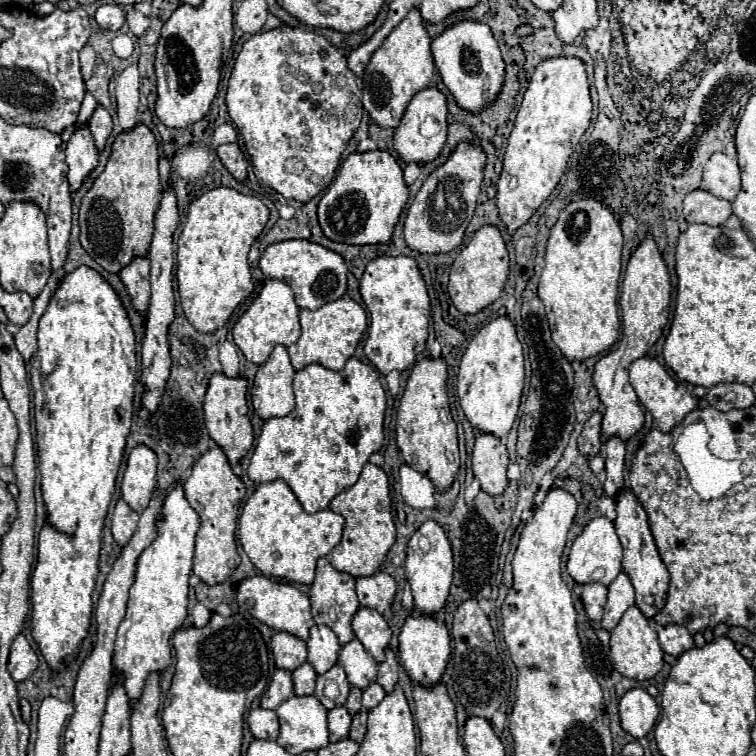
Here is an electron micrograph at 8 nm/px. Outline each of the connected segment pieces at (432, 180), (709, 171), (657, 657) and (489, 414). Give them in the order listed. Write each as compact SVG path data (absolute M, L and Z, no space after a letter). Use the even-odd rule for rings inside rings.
M460 142L446 164L442 164L428 176L428 180L416 194L404 222L404 238L410 250L418 254L446 254L462 244L464 230L474 216L484 164L486 154L480 146L472 142Z
M724 152L712 154L704 166L700 188L714 194L716 198L732 202L740 192L740 168L738 162Z
M630 606L622 620L618 622L618 626L612 630L612 638L610 638L610 660L614 664L614 668L632 680L650 680L654 678L662 666L664 666L664 650L658 644L658 634L652 626L652 622L638 610L638 606Z
M500 316L486 324L468 344L460 366L458 366L458 402L468 418L468 422L476 428L476 432L494 434L496 438L504 438L512 422L516 420L520 394L524 388L524 354L522 346L516 338L514 324Z

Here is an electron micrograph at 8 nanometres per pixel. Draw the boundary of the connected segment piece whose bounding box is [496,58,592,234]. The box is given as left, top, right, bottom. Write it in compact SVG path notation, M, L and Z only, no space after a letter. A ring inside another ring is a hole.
M556 58L538 64L508 138L504 168L496 186L498 216L506 224L508 234L514 234L522 224L526 224L540 204L554 192L566 172L574 146L590 126L590 118L592 100L584 64L576 58Z

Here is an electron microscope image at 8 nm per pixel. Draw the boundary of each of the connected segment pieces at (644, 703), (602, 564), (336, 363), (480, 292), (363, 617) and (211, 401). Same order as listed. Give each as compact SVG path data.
M642 688L628 690L620 700L620 724L634 738L646 736L654 728L658 714L656 700Z
M600 516L594 518L586 524L586 528L582 530L582 534L576 536L570 554L568 554L568 562L566 562L566 572L578 582L578 584L588 584L588 582L600 582L604 586L608 586L620 572L622 572L622 546L620 540L616 536L614 524Z
M342 296L340 300L328 302L318 310L300 310L300 324L302 324L300 340L288 348L292 366L296 370L302 370L308 364L318 362L330 370L342 370L346 360L354 354L368 326L368 318L366 318L366 310L360 304L356 304L348 296Z
M482 226L470 240L470 244L466 244L462 248L462 252L458 254L458 258L454 260L452 268L450 268L450 282L448 282L448 294L452 304L458 308L458 312L462 314L476 314L482 308L494 304L500 294L502 288L506 284L508 278L508 250L506 244L500 236L500 230L496 226Z
M360 608L352 620L352 628L356 638L374 656L374 660L382 662L384 650L392 638L392 630L388 622L382 618L382 614L378 614L372 608Z
M222 372L214 374L210 378L206 396L204 396L204 422L208 428L208 434L214 438L214 442L226 452L232 466L236 466L242 456L250 450L254 436L252 436L252 424L248 416L248 404L246 404L246 378L236 376L230 378Z

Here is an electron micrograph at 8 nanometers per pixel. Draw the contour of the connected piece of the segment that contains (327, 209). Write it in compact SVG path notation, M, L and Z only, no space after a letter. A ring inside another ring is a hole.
M384 150L350 154L328 192L318 202L318 224L326 238L344 244L382 244L392 238L400 212L408 202L402 168Z

